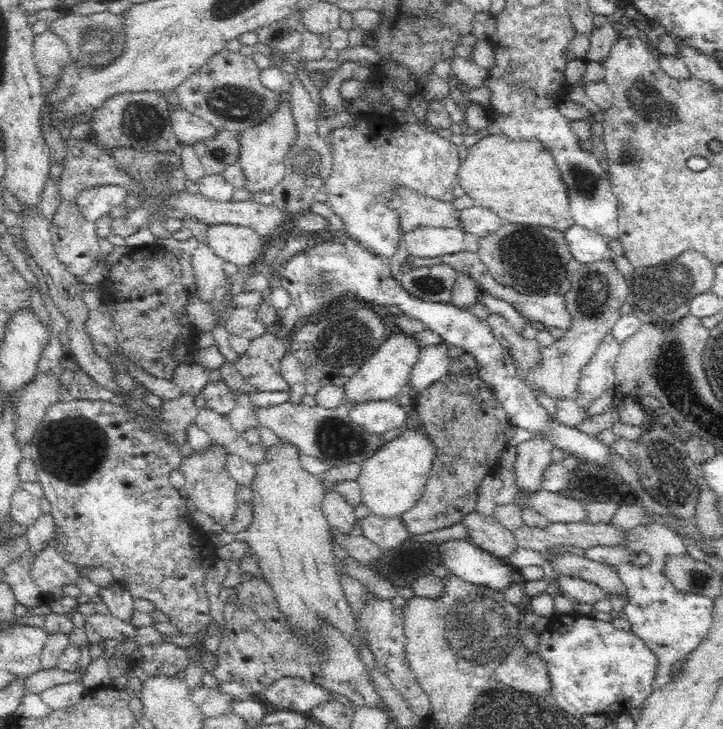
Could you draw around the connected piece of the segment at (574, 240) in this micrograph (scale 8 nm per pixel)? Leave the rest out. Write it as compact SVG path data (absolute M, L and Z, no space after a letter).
M576 224L564 232L572 258L584 263L607 261L614 258L614 253L608 247L608 238L594 230L582 228Z

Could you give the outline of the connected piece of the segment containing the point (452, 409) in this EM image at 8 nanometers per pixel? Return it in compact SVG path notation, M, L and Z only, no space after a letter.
M469 353L452 358L446 376L440 378L434 386L422 391L414 398L418 404L420 418L414 422L424 422L424 430L436 448L436 459L425 484L424 492L418 502L401 514L401 520L411 536L426 534L452 524L461 522L463 516L476 511L478 489L485 476L496 474L500 462L500 452L506 448L505 432L511 425L505 408L495 397L494 391L486 387L486 383L478 377L477 362Z

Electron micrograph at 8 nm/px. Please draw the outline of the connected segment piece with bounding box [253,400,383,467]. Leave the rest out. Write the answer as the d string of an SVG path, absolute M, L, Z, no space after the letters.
M290 400L267 407L253 406L260 427L270 428L280 439L294 444L301 455L316 457L332 467L346 464L362 465L374 456L374 452L383 443L380 434L370 434L356 424L349 417L349 409L350 406L344 404L327 409L302 402L293 403Z

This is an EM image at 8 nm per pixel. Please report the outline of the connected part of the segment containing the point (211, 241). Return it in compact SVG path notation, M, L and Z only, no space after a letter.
M213 224L206 232L209 247L238 268L254 264L264 252L263 236L253 228L242 225Z

